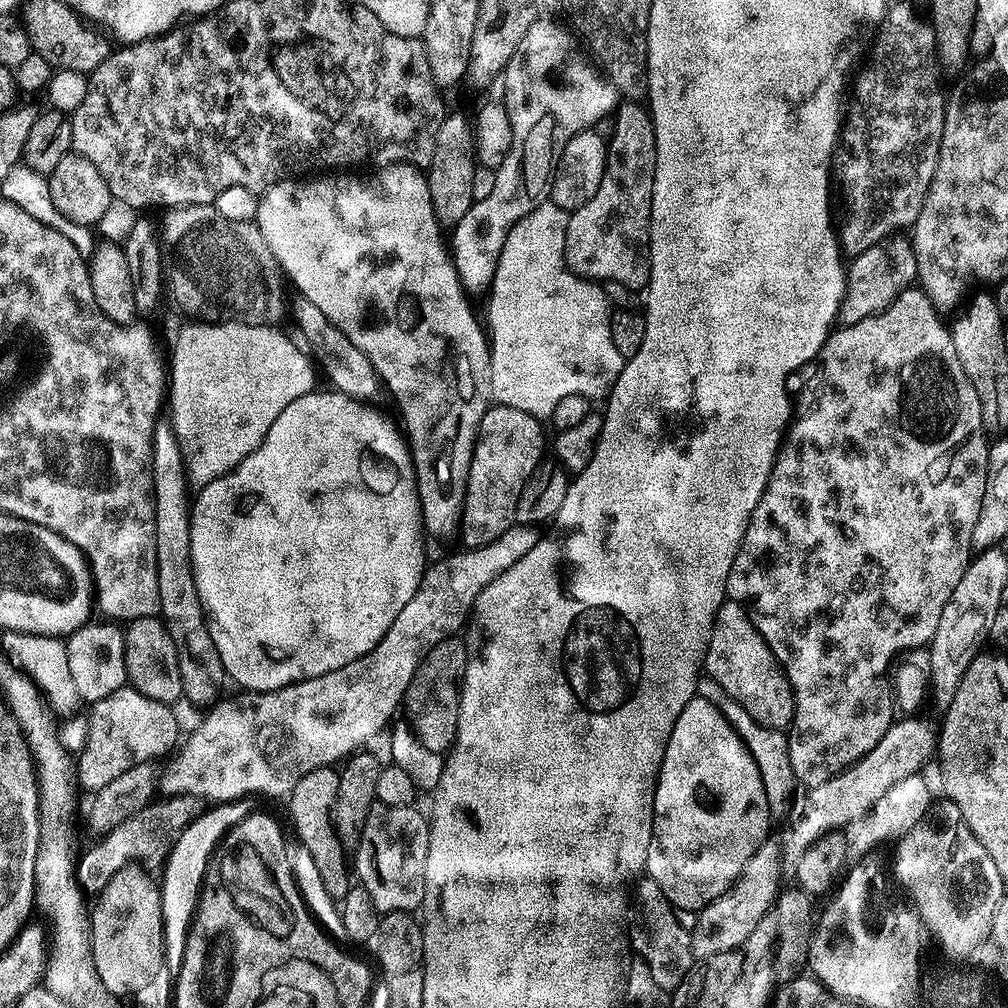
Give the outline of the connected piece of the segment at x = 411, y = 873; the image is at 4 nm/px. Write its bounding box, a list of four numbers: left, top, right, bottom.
[354,802,429,913]

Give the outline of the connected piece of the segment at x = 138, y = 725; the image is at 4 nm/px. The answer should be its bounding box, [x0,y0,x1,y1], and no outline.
[74,686,182,794]

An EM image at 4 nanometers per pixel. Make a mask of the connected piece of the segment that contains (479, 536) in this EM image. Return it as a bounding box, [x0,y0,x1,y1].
[458,404,546,548]

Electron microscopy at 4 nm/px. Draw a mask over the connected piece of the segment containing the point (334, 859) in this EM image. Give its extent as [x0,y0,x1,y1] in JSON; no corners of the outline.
[286,766,354,902]

